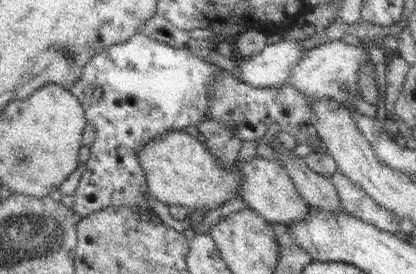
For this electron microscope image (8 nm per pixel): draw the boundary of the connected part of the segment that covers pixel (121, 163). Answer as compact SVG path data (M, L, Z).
M138 32L133 37L130 37L126 42L114 43L112 46L105 48L104 50L99 50L90 62L85 66L85 71L83 75L74 83L71 91L74 96L78 98L78 101L82 104L85 117L88 122L96 128L96 137L92 144L90 144L90 157L86 160L86 169L83 171L81 176L81 181L78 184L77 189L73 193L75 196L73 211L81 215L82 217L88 216L88 214L96 212L104 207L109 206L120 206L126 205L129 207L134 207L143 213L150 213L151 215L156 215L148 201L144 199L144 192L149 193L148 187L146 186L146 177L144 174L144 169L141 167L141 162L138 160L137 150L140 150L142 146L149 143L150 139L155 139L161 137L163 134L180 131L184 127L189 125L194 125L198 121L203 121L208 119L206 112L208 112L208 106L210 106L209 94L211 93L211 86L215 81L215 78L222 73L228 73L229 70L224 70L220 66L216 65L216 61L201 60L201 58L196 58L189 52L189 49L184 48L172 48L163 42L160 42L156 38L148 38L142 33Z

